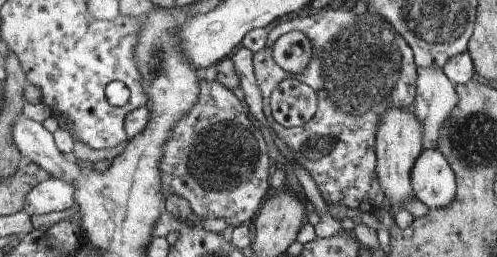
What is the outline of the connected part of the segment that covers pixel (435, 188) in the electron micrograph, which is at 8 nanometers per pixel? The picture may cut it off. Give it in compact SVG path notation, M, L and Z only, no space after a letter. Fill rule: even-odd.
M438 149L423 150L412 170L417 199L429 209L444 209L456 201L459 179L450 162Z

